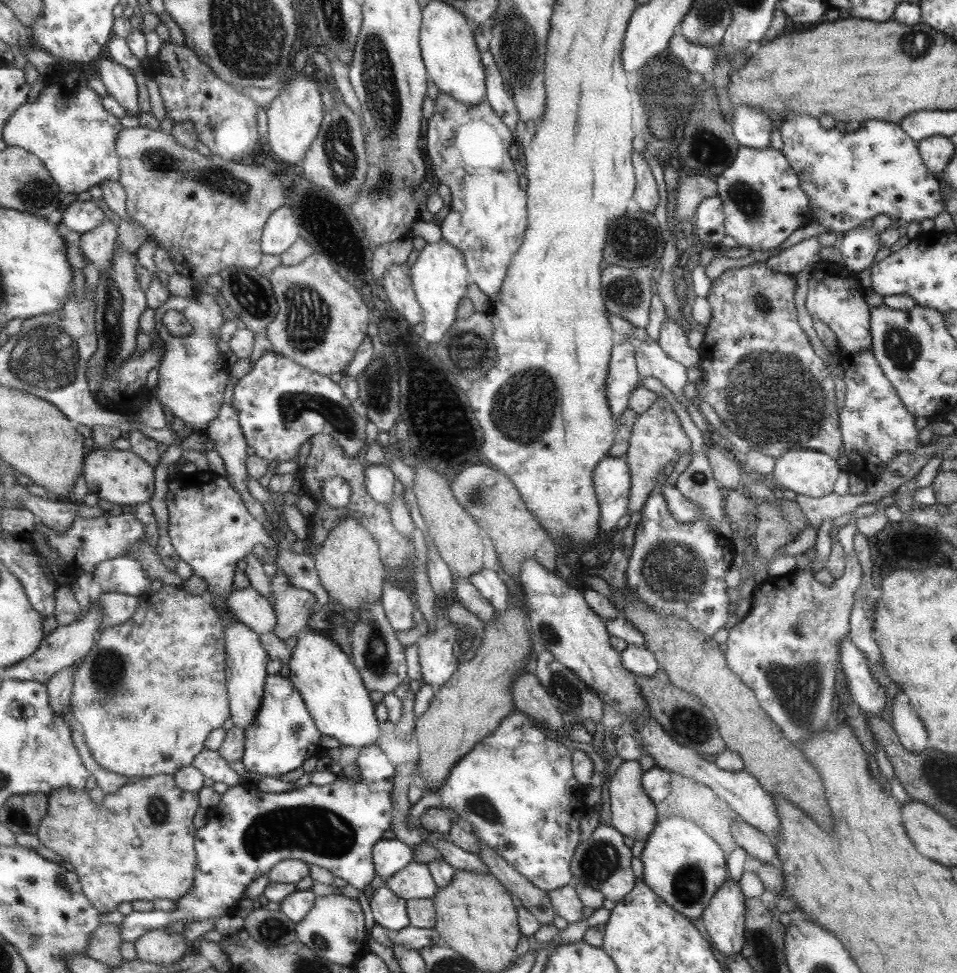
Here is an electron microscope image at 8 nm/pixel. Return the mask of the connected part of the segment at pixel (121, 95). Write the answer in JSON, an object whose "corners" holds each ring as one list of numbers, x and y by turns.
{"corners":[[101,59,100,73,108,94,114,96,127,111,127,116,139,118,141,110,138,106,138,84,136,76,124,69,114,59]]}

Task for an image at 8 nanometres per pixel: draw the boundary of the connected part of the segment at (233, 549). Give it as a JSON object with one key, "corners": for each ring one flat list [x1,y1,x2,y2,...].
{"corners":[[211,470,189,475,178,472,170,477,168,484,166,506,171,543,179,558,207,582,208,594,213,593,227,604,237,574,236,562,250,555,258,544,274,548,277,542,253,513,248,514,248,506,244,498,240,498,241,494]]}

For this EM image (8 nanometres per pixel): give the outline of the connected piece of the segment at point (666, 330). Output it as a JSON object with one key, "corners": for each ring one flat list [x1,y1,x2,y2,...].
{"corners":[[666,319,661,326,658,341,670,358,681,361,686,368,692,368,692,366,699,368,700,353,698,353,698,349,688,345,688,335,680,327,680,324]]}

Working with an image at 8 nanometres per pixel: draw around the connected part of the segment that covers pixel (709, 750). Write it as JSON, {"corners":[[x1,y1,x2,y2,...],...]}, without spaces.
{"corners":[[659,668,652,677,639,675,638,684,641,685,642,696,646,698,646,704,649,705,646,707,647,714,680,746,696,751,702,759,711,763,728,749,712,709,702,704,697,696,674,685,664,669]]}

